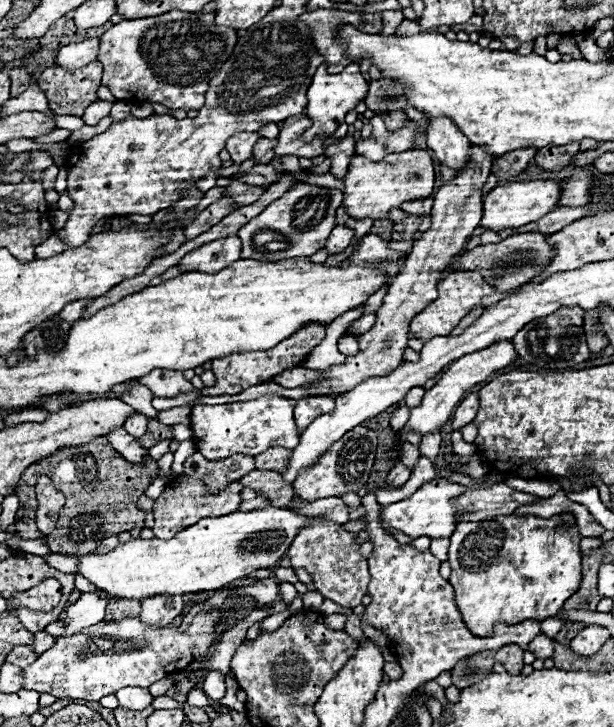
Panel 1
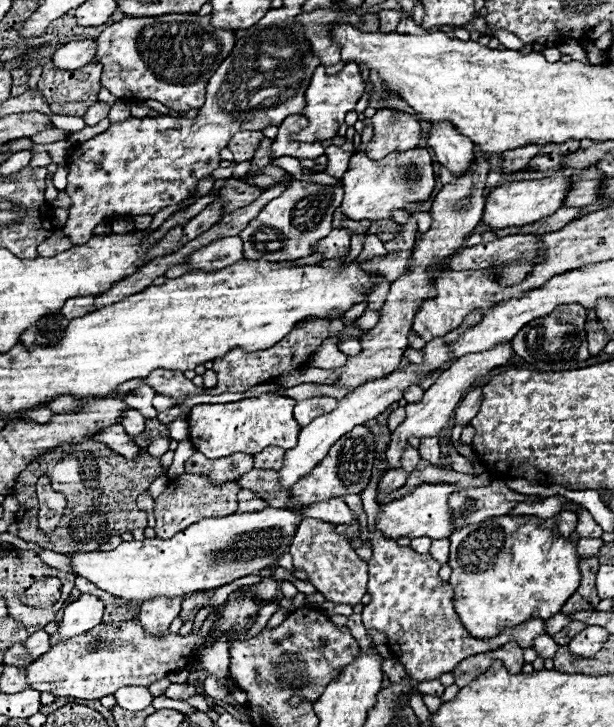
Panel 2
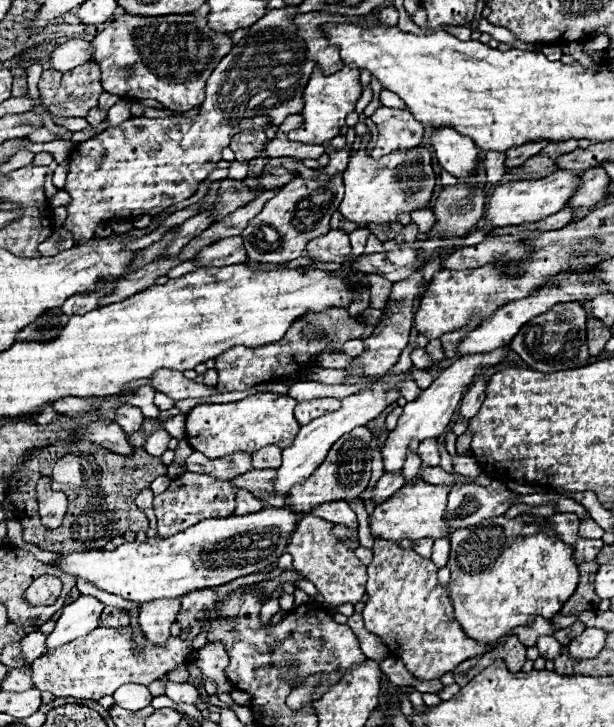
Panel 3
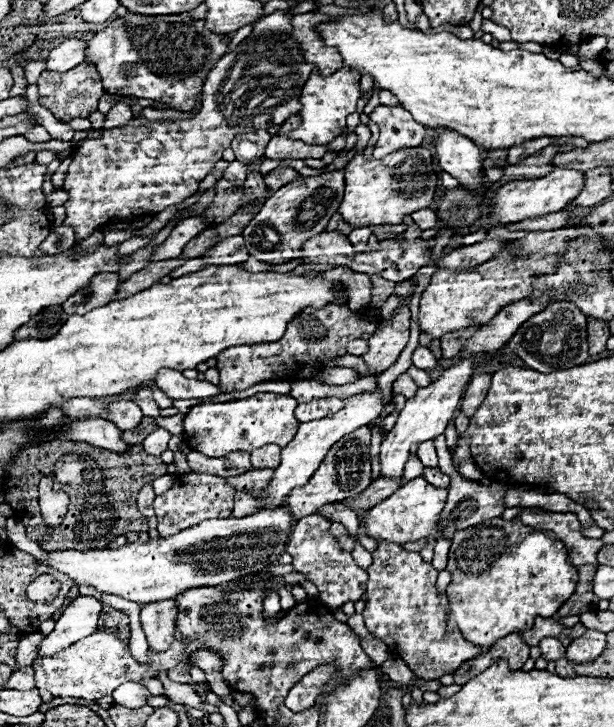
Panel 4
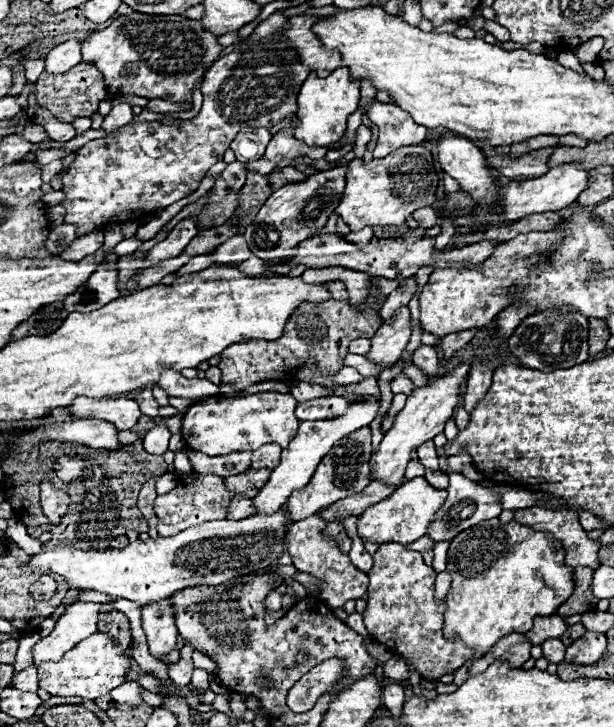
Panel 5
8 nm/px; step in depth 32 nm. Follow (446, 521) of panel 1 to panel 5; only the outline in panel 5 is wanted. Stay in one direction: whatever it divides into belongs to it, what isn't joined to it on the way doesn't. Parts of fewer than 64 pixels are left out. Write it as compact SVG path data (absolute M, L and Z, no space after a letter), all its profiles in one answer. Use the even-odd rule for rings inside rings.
M414 478L404 482L396 488L394 494L384 498L382 502L370 506L364 510L362 516L358 516L358 536L366 538L370 542L382 544L382 542L398 542L398 544L410 544L418 538L426 536L430 520L434 520L434 512L442 508L446 500L446 490L438 490L430 486L424 478Z

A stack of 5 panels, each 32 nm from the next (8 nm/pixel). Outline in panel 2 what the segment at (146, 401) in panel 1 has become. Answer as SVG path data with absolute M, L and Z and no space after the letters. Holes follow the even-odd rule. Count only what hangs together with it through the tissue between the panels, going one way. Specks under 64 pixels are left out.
M138 386L136 390L130 390L128 394L122 396L122 400L130 408L138 408L146 418L156 418L158 410L152 406L152 398L154 398L154 390L150 386Z

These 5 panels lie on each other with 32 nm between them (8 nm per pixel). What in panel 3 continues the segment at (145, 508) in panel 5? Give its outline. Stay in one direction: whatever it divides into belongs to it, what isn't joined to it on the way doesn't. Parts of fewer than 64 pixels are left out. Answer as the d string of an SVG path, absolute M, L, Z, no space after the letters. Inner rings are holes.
M146 488L146 490L142 490L142 492L138 494L136 504L138 504L138 510L142 510L142 512L148 516L150 528L156 528L156 516L154 516L154 510L152 510L152 500L154 500L154 496L152 496L150 488Z

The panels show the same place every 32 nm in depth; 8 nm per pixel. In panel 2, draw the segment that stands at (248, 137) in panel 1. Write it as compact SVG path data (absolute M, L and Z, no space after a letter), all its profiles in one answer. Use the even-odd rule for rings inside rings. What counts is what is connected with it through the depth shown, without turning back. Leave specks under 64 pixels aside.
M238 132L230 138L228 150L234 154L234 162L244 162L244 160L252 160L256 146L262 140L262 132Z

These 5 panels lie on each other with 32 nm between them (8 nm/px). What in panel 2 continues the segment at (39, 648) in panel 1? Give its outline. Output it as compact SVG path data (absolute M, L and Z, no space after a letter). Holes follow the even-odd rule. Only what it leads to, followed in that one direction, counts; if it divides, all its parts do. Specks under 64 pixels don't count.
M38 630L38 632L30 634L30 638L24 642L24 646L28 648L32 658L38 658L38 656L42 656L50 648L50 636L46 632Z

